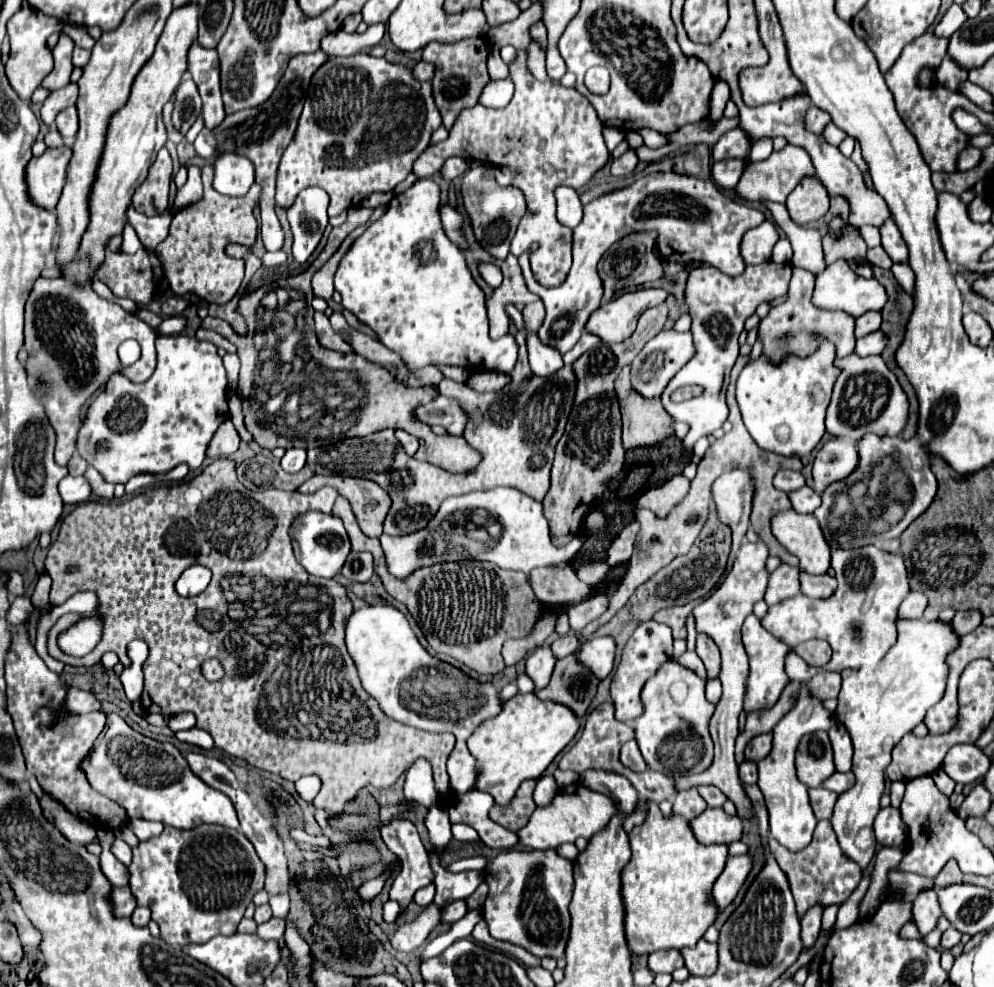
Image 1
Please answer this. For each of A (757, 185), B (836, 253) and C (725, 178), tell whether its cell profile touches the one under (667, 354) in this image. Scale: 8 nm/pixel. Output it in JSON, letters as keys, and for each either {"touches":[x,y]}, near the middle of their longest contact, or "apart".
{"A":"apart","B":"apart","C":"apart"}

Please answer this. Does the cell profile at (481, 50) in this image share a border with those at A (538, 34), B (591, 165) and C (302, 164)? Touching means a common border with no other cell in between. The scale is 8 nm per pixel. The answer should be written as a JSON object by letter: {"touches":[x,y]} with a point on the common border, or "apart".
{"A":"apart","B":{"touches":[460,111]},"C":{"touches":[435,103]}}

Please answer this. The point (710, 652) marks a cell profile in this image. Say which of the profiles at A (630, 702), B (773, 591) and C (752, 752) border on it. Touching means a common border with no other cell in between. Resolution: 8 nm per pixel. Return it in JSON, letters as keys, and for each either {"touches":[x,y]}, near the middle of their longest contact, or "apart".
{"A":"apart","B":"apart","C":"apart"}

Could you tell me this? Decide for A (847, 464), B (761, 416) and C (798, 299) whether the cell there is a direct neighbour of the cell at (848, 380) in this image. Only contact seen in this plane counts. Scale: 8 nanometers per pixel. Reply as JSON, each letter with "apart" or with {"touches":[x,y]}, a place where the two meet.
{"A":{"touches":[845,437]},"B":{"touches":[831,392]},"C":{"touches":[844,356]}}

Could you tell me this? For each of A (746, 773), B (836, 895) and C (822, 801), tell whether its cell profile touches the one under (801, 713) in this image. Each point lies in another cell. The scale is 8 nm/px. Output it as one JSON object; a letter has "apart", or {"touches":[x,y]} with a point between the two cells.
{"A":{"touches":[757,773]},"B":{"touches":[798,849]},"C":{"touches":[810,805]}}

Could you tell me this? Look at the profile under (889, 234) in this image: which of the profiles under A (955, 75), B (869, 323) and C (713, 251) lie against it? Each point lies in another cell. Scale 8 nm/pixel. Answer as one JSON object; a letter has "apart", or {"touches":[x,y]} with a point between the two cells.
{"A":"apart","B":"apart","C":"apart"}

